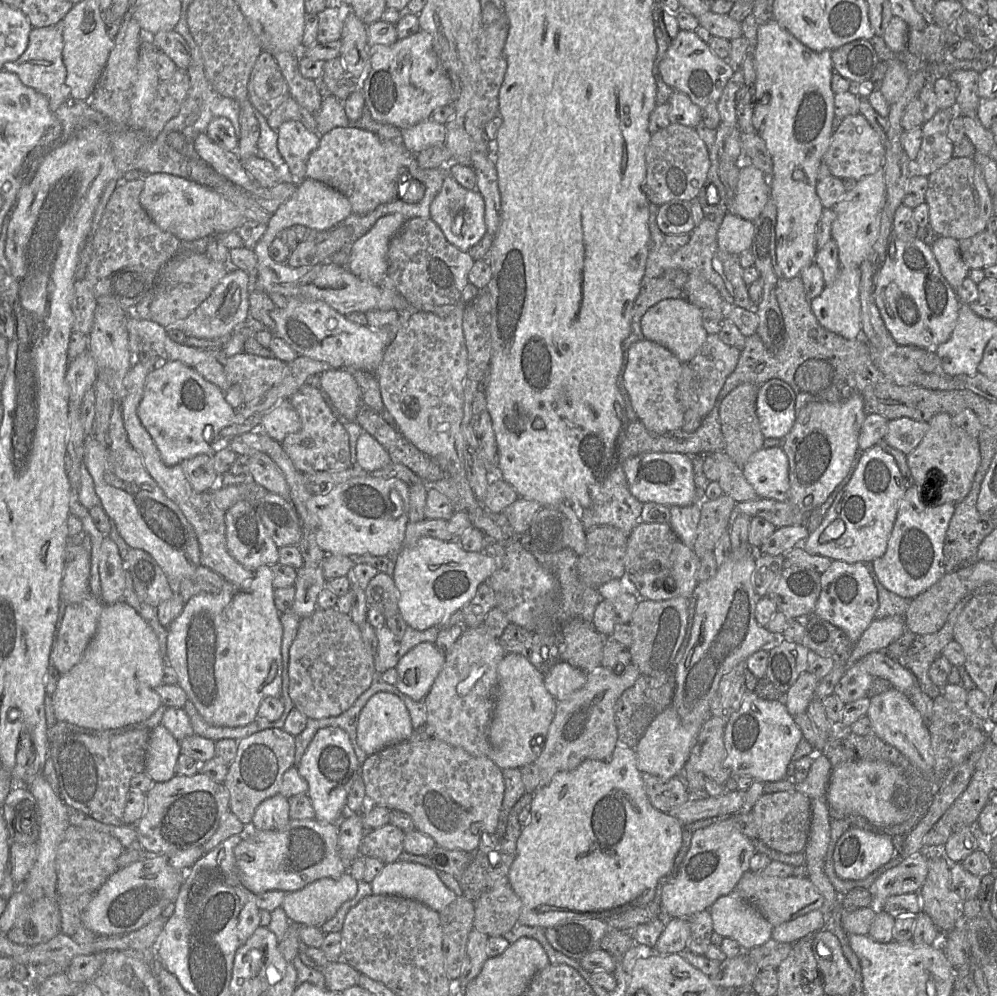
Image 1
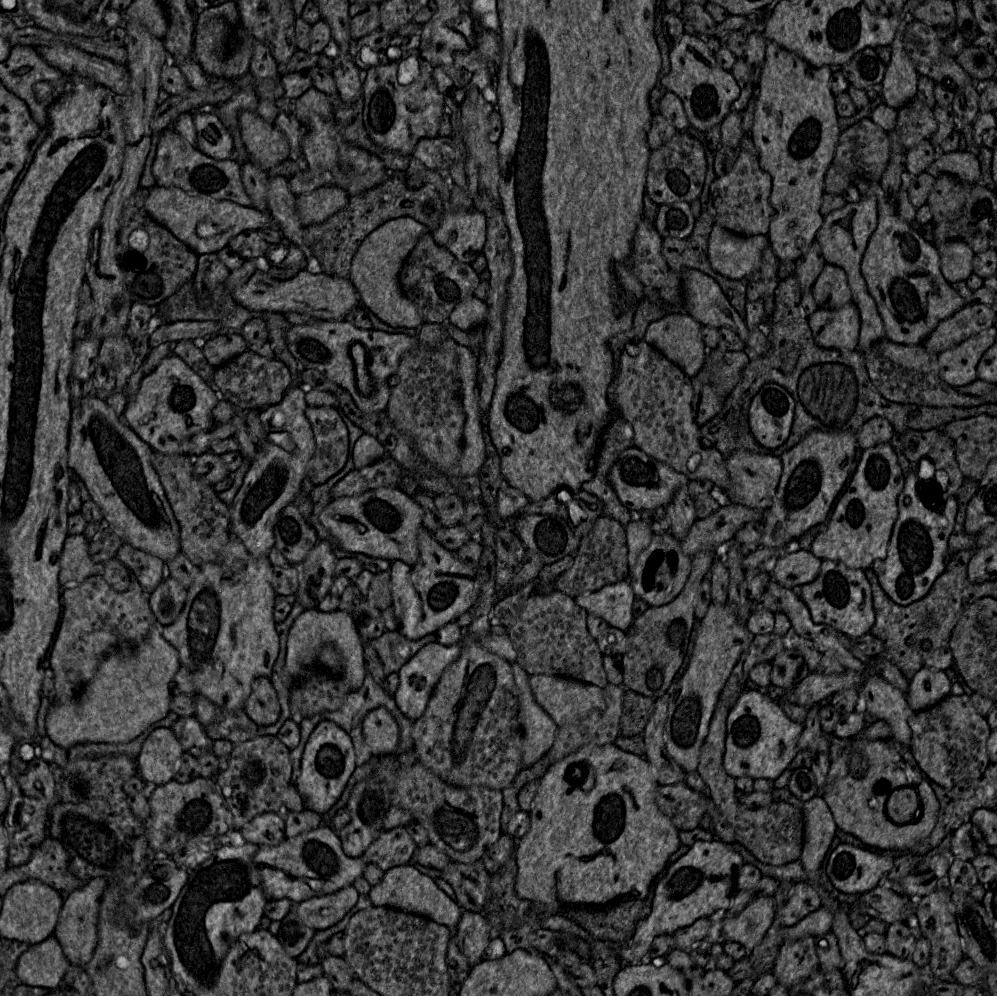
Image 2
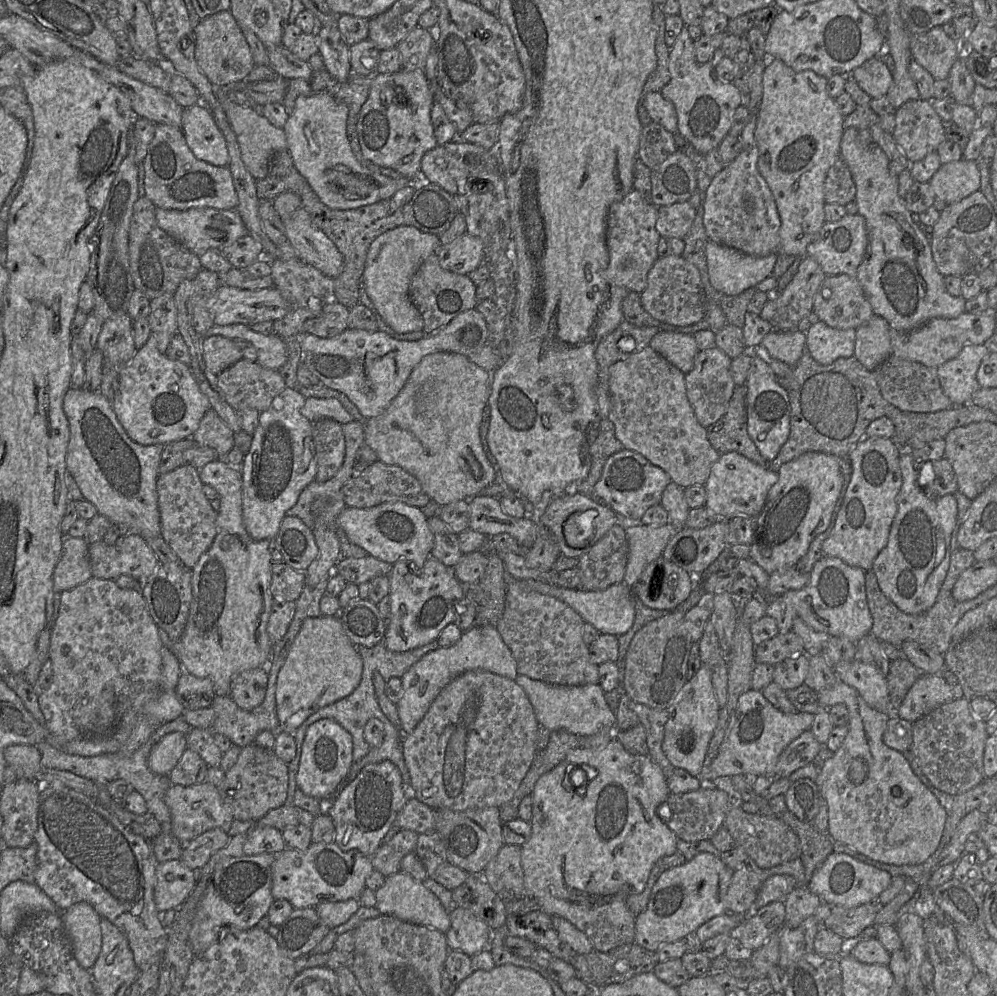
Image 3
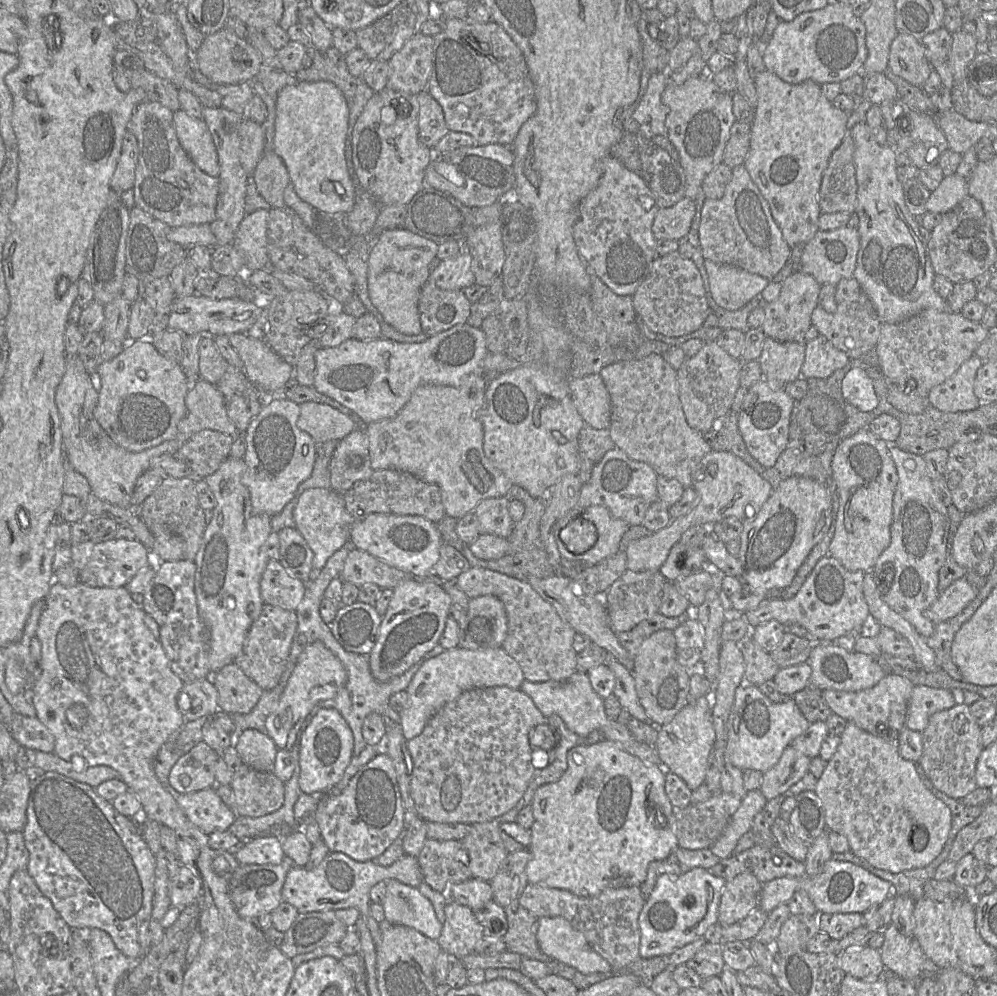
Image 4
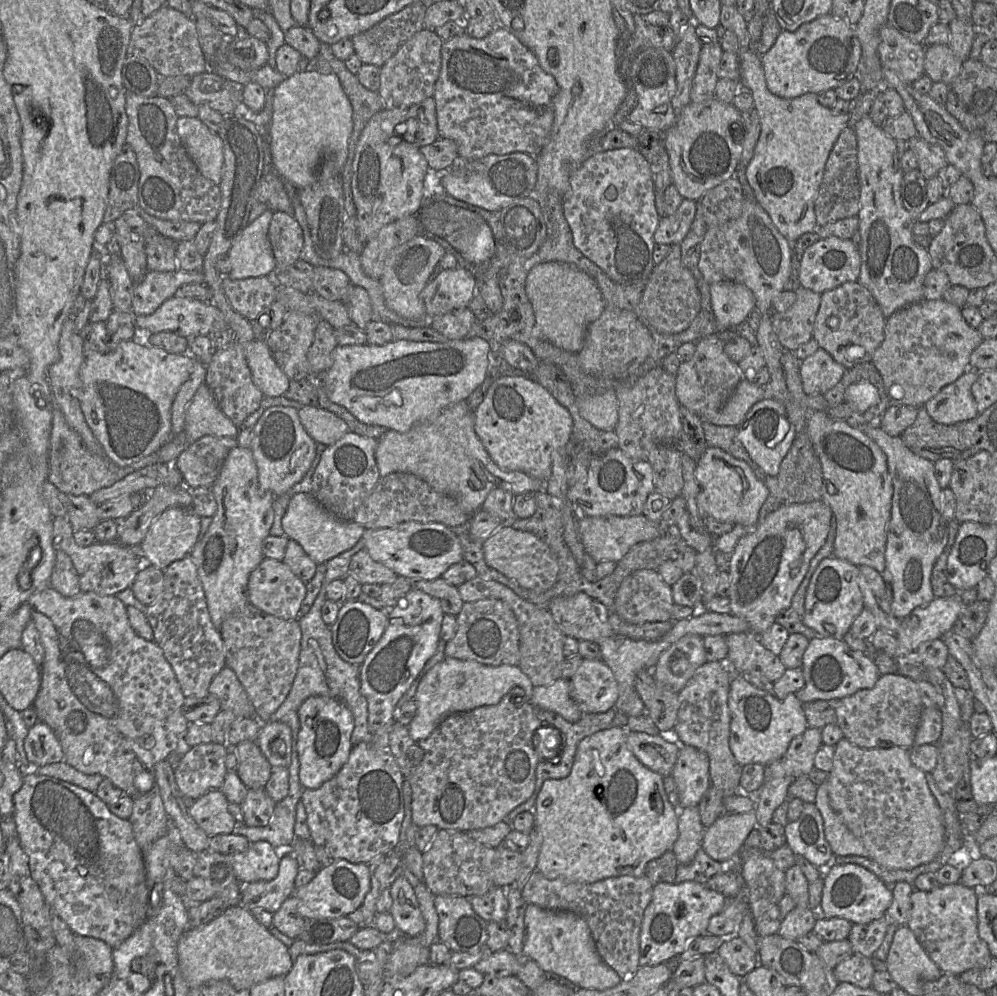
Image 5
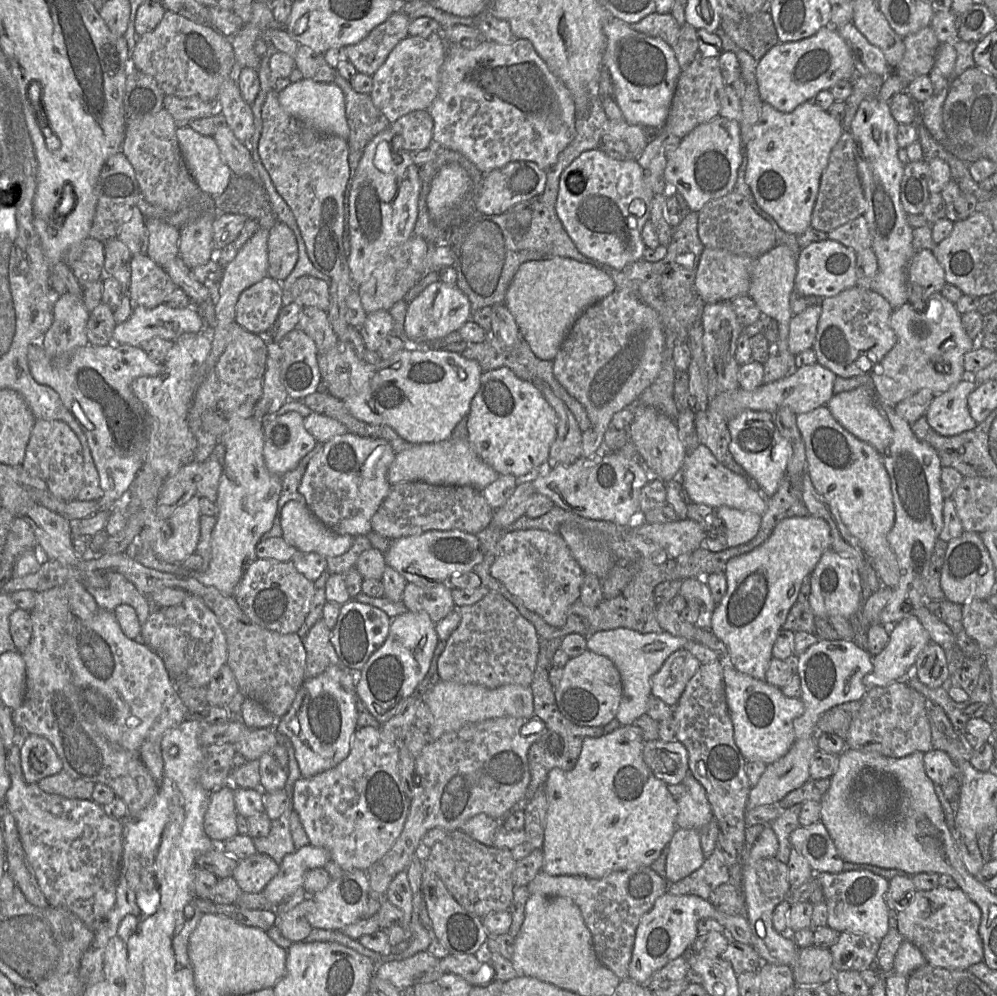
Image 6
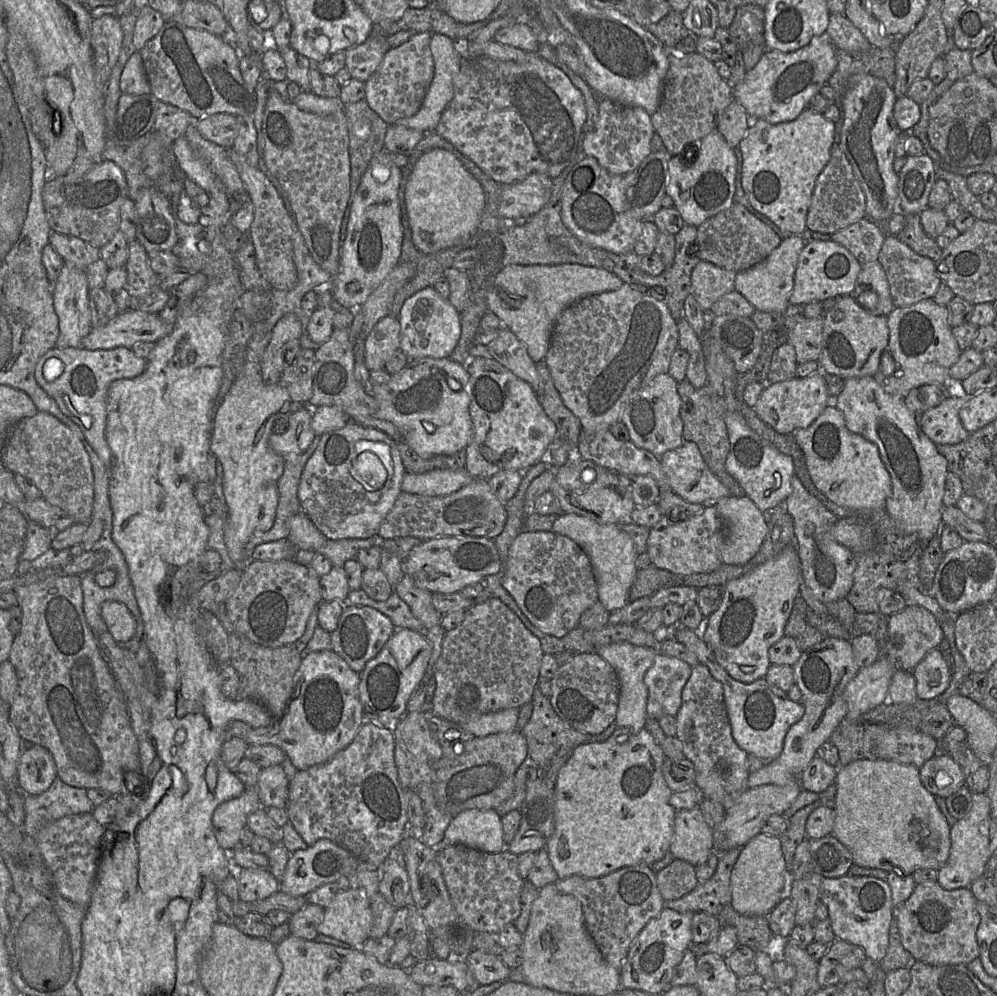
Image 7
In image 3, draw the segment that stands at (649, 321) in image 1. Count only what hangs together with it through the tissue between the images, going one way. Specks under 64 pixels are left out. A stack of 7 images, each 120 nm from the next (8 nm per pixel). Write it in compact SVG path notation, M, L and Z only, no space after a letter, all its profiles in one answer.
M659 331L650 340L649 347L685 375L692 370L699 352L694 335L681 332Z

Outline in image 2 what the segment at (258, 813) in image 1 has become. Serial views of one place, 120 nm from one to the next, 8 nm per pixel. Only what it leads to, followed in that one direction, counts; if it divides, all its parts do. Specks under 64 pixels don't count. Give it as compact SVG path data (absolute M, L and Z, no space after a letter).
M263 813L243 825L240 833L246 843L258 846L279 845L286 838L285 817L283 813Z

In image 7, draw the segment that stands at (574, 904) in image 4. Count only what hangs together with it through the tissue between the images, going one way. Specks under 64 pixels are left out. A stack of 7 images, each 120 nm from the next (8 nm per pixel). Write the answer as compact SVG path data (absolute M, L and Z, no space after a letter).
M647 864L621 868L599 878L570 876L558 879L554 884L560 891L574 896L581 903L588 932L604 959L617 970L621 969L634 939L652 918L660 914L665 901L658 890L655 874Z

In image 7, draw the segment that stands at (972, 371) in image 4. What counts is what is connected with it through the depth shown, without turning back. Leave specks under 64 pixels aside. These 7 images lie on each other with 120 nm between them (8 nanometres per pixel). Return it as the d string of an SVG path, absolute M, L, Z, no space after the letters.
M957 386L938 406L927 410L920 423L921 431L935 444L958 444L968 438L969 433L962 425L959 412L969 396L956 391Z

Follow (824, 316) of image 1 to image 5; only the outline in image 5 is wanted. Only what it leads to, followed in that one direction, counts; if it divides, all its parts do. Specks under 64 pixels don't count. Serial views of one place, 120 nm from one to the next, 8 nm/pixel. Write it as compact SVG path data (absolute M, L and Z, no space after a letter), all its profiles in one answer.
M819 347L813 355L799 363L799 374L804 393L823 395L840 381L845 370L842 364Z

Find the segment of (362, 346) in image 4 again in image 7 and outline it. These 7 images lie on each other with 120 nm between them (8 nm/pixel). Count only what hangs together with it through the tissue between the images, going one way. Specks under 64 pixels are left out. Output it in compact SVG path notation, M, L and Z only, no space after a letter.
M449 357L410 359L401 371L390 375L387 383L372 388L372 395L378 404L374 417L394 424L400 430L402 439L423 459L454 454L465 449L473 436L468 382L469 373L465 366Z

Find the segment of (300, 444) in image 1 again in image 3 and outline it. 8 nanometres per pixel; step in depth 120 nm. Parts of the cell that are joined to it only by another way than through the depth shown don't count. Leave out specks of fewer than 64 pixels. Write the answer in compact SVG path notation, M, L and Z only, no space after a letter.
M322 418L312 423L316 446L317 482L326 482L341 468L346 454L343 428L331 418Z

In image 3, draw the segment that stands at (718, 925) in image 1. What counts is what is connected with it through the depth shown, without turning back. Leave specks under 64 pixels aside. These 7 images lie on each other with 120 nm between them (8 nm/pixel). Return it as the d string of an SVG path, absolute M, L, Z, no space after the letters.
M771 902L759 909L731 931L731 938L739 940L752 951L759 949L776 931L785 926L786 910L784 902Z

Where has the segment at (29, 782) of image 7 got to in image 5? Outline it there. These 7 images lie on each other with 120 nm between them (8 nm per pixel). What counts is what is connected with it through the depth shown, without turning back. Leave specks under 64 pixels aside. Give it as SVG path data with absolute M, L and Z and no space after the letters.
M37 721L28 729L24 749L28 762L33 767L63 761L63 751L57 736L41 721Z

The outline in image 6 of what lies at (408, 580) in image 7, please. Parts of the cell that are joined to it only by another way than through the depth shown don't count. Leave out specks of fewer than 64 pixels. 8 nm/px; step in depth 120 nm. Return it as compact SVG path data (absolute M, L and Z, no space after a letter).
M407 583L402 601L411 612L426 612L437 624L456 607L448 583L417 585Z

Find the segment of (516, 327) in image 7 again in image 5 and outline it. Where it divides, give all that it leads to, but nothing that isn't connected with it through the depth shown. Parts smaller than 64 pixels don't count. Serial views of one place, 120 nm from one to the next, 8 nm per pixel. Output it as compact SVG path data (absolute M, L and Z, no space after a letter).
M566 263L535 265L527 275L525 291L533 307L536 335L567 352L578 353L582 349L588 327L606 308L605 299L594 279Z

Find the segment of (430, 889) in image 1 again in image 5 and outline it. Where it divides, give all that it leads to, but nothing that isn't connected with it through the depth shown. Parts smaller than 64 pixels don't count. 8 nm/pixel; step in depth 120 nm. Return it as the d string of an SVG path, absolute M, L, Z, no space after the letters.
M404 874L400 875L389 890L393 902L390 915L396 929L406 936L419 936L425 930L425 921L408 878Z

